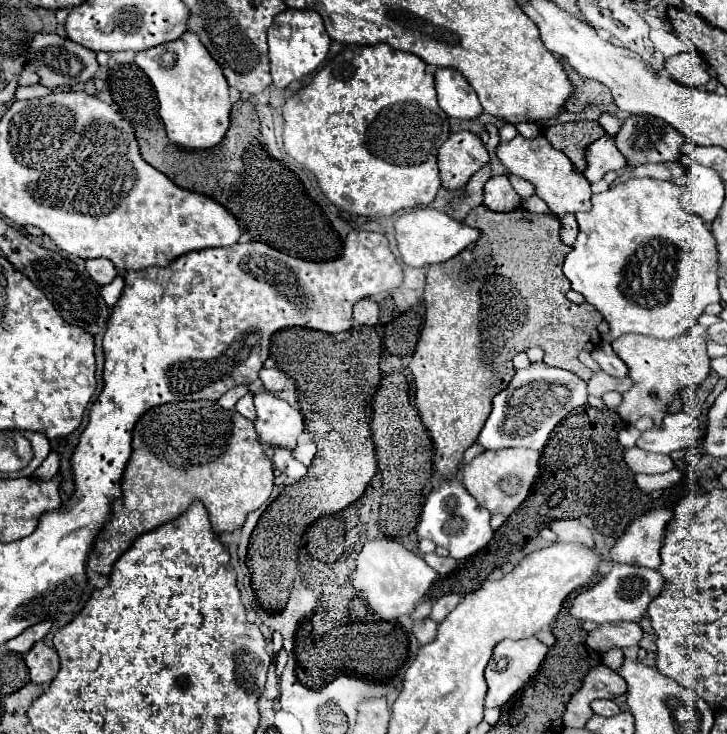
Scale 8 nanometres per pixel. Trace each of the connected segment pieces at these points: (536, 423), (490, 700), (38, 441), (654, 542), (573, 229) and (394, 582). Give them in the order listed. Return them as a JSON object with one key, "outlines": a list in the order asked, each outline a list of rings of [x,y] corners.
{"outlines":[[[[531,363],[531,367],[515,373],[507,389],[493,397],[491,415],[479,433],[479,445],[485,449],[529,447],[541,451],[549,441],[551,431],[573,411],[587,403],[587,383],[565,369],[549,367],[545,363]]],[[[527,637],[527,639],[503,639],[495,645],[493,649],[493,657],[485,669],[485,679],[489,685],[489,693],[485,699],[485,707],[501,707],[505,705],[515,693],[523,691],[523,687],[535,677],[539,665],[543,663],[545,655],[547,655],[549,647],[545,643],[541,643],[537,637]]],[[[23,431],[23,437],[27,437],[33,447],[33,459],[29,463],[29,475],[31,475],[43,463],[43,459],[49,455],[49,439],[45,435],[33,433],[33,431]]],[[[657,507],[635,517],[625,527],[625,535],[621,535],[613,549],[609,551],[611,561],[659,569],[661,565],[659,549],[671,519],[673,511],[669,507]]],[[[567,213],[567,215],[555,215],[561,223],[561,229],[559,229],[559,235],[561,235],[561,241],[569,247],[573,247],[573,241],[577,239],[577,221],[575,221],[575,215]]],[[[395,539],[369,541],[359,551],[355,573],[357,573],[357,579],[353,575],[353,581],[357,585],[357,593],[369,603],[369,607],[381,619],[387,619],[387,621],[393,621],[401,615],[409,615],[415,609],[415,599],[421,601],[427,595],[431,583],[437,579],[437,571],[431,569],[421,555],[407,551]]]]}

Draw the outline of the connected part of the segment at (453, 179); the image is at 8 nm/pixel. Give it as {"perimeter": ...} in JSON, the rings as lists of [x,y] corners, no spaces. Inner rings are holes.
{"perimeter":[[[471,131],[453,133],[437,151],[441,185],[449,191],[463,189],[471,175],[489,161],[479,135]]]}

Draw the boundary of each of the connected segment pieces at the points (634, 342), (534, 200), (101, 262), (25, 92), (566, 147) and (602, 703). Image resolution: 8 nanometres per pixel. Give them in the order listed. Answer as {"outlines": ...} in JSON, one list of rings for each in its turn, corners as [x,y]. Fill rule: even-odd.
{"outlines":[[[[627,333],[617,337],[611,347],[627,363],[629,377],[635,381],[635,385],[623,395],[623,403],[615,409],[627,423],[633,423],[637,417],[643,415],[649,415],[655,419],[655,423],[659,423],[661,417],[669,413],[673,395],[681,393],[683,389],[695,389],[707,379],[711,371],[711,359],[705,349],[705,339],[691,333],[683,333],[675,339],[655,339]]],[[[531,195],[531,197],[523,199],[523,207],[529,209],[531,213],[549,213],[549,215],[555,215],[555,213],[549,209],[549,205],[547,205],[543,199],[539,199],[537,195]]],[[[103,257],[101,259],[87,259],[85,267],[87,267],[87,273],[91,275],[91,279],[99,285],[111,283],[117,277],[115,265],[109,259],[103,259]]],[[[29,85],[29,87],[19,87],[17,93],[15,93],[15,99],[35,99],[35,97],[41,97],[41,95],[47,95],[47,93],[53,93],[53,91],[65,91],[65,89],[71,89],[71,87],[45,89],[41,85]]],[[[575,121],[575,123],[547,127],[545,137],[557,149],[561,149],[571,161],[575,161],[577,167],[585,169],[585,161],[581,159],[581,151],[585,149],[585,145],[589,145],[589,141],[595,141],[597,137],[601,137],[601,133],[605,133],[605,131],[595,121]]],[[[597,699],[591,703],[591,709],[595,715],[601,715],[601,717],[611,717],[611,715],[617,715],[621,711],[617,707],[617,703],[611,699]]]]}

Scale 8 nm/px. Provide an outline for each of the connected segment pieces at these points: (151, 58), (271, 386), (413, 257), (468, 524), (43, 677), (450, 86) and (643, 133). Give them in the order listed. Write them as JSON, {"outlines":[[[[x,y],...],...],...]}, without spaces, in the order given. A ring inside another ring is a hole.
{"outlines":[[[[189,31],[173,43],[137,53],[135,63],[153,83],[167,137],[173,143],[187,149],[209,149],[223,139],[229,129],[231,111],[229,83],[225,81],[217,61],[213,61],[209,51],[201,41],[197,41],[195,33]]],[[[261,369],[259,371],[259,379],[263,381],[263,385],[267,387],[267,391],[283,391],[287,375],[281,373],[279,369]]],[[[429,205],[403,213],[395,221],[397,247],[401,251],[403,263],[409,267],[425,267],[425,265],[433,265],[433,263],[443,263],[443,261],[455,257],[457,253],[461,253],[467,245],[475,243],[479,237],[481,237],[479,229],[469,227],[463,221],[457,221],[457,219],[449,217],[447,213],[433,209]]],[[[459,479],[441,481],[435,491],[427,497],[427,503],[421,511],[421,519],[415,527],[417,535],[423,539],[431,539],[435,545],[445,547],[449,555],[457,561],[463,561],[483,549],[493,539],[493,529],[489,525],[491,513],[477,505],[477,501],[467,493],[467,489],[459,483]],[[449,523],[455,523],[455,529],[447,529]]],[[[39,641],[29,653],[25,653],[25,665],[29,667],[29,677],[33,683],[51,683],[59,671],[59,655],[55,649]]],[[[437,69],[435,71],[435,91],[439,107],[455,119],[479,119],[483,113],[477,93],[473,87],[457,73],[455,69]]],[[[631,115],[623,121],[621,129],[613,137],[615,147],[623,153],[629,167],[637,167],[643,163],[663,163],[663,161],[677,161],[681,155],[681,147],[685,143],[685,137],[677,133],[669,123],[649,117],[649,115]]]]}

